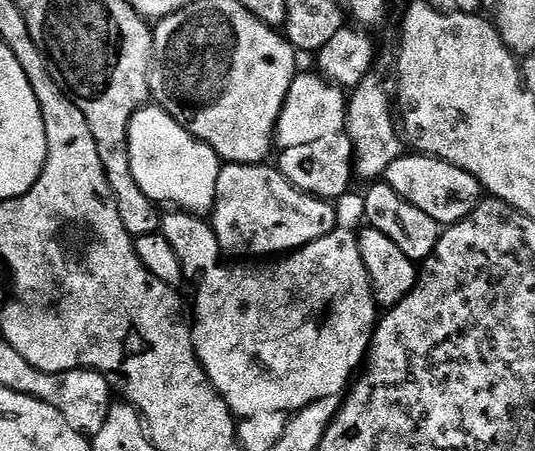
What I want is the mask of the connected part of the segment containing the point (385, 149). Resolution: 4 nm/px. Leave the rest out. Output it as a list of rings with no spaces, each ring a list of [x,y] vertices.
[[[366,78],[348,93],[343,127],[345,135],[353,143],[352,167],[358,177],[361,175],[368,182],[382,177],[387,166],[391,166],[391,162],[395,162],[403,154],[403,136],[395,123],[390,93],[388,96],[384,86],[373,79]]]

